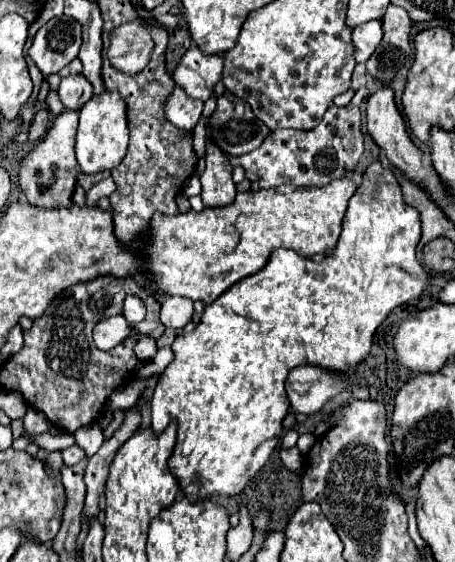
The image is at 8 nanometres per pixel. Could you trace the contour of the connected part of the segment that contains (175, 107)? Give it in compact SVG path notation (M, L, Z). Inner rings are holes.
M179 86L173 90L173 94L167 100L165 114L167 120L183 130L192 130L201 118L203 102L189 98Z

